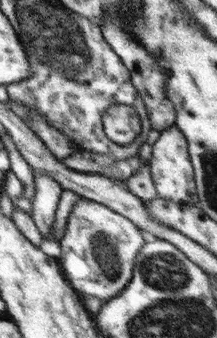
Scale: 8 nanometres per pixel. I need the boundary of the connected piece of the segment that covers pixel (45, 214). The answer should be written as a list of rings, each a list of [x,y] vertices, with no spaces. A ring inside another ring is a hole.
[[[35,169],[37,175],[37,194],[33,199],[32,215],[34,222],[41,228],[43,236],[49,239],[57,224],[57,210],[63,196],[63,186],[51,174]]]

